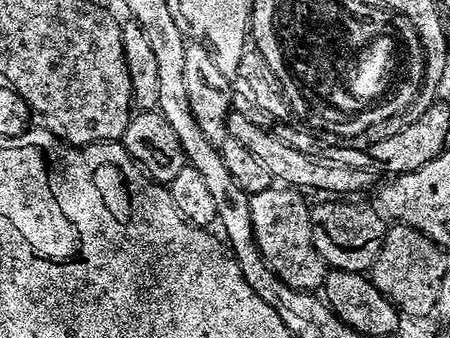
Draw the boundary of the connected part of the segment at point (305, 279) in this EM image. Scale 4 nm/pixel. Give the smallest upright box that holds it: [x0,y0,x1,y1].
[249,185,326,289]

